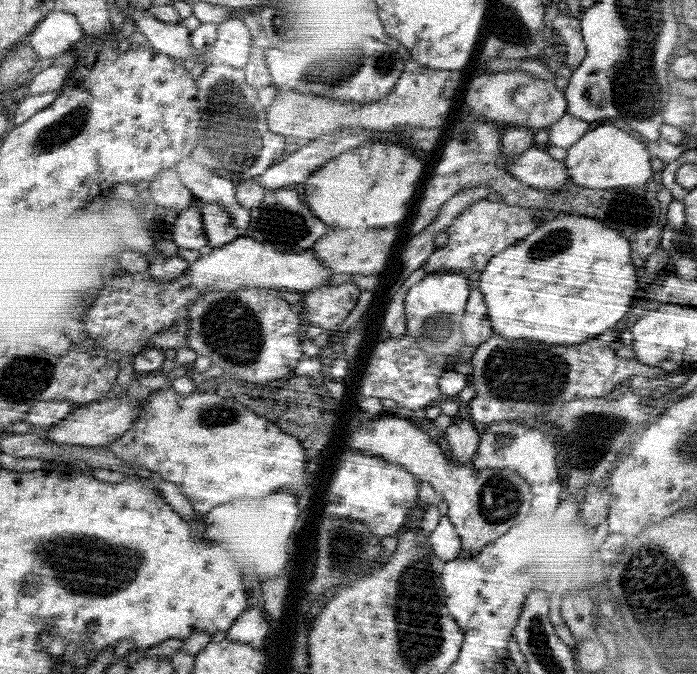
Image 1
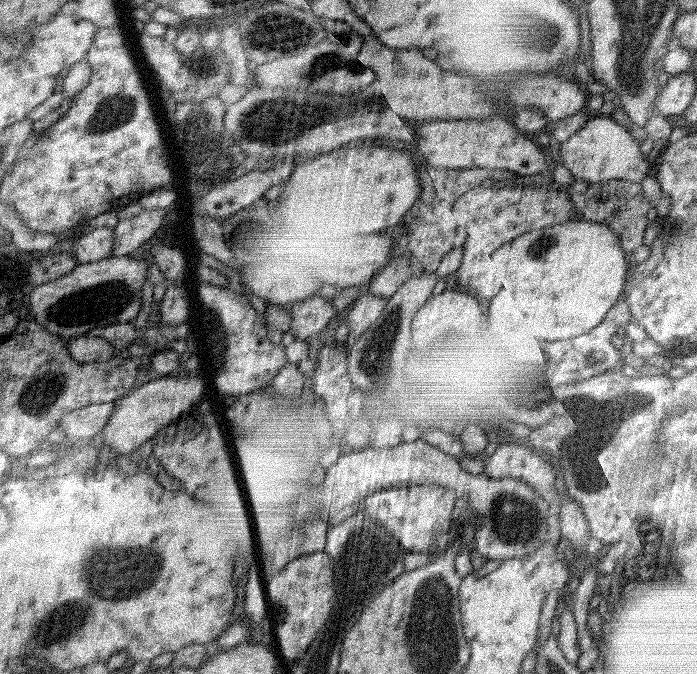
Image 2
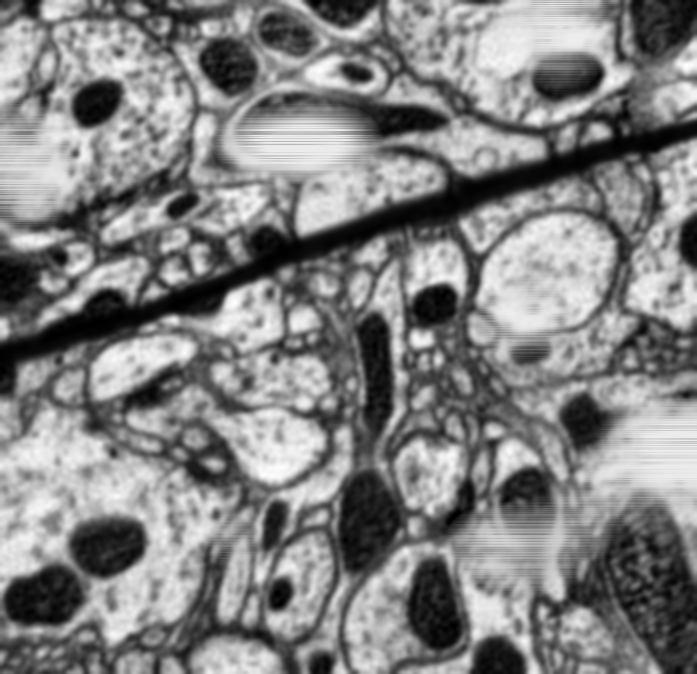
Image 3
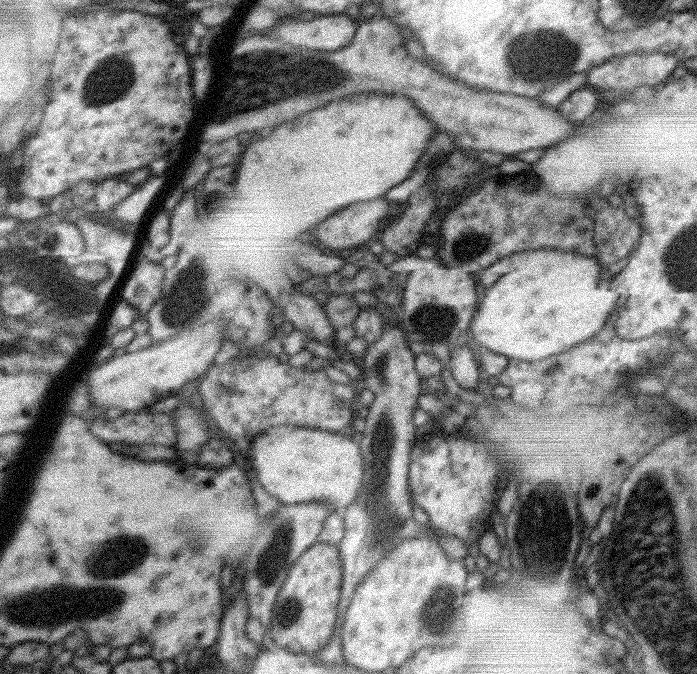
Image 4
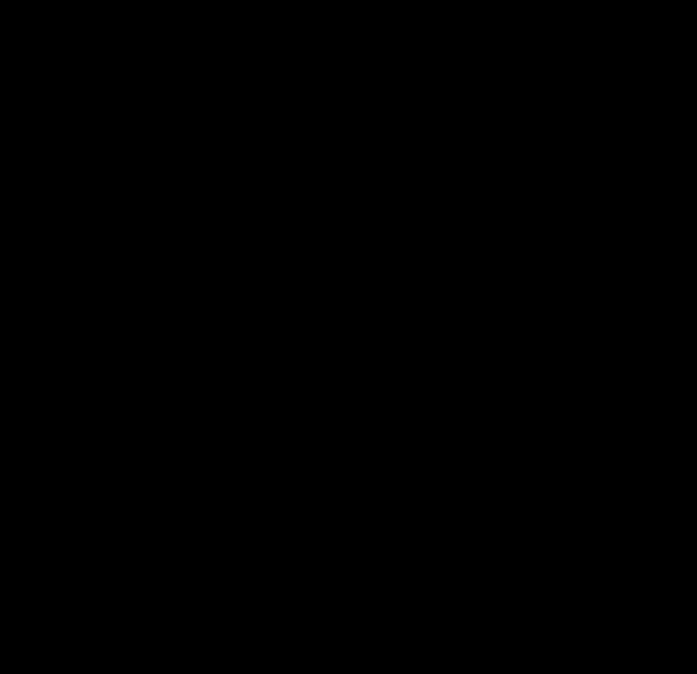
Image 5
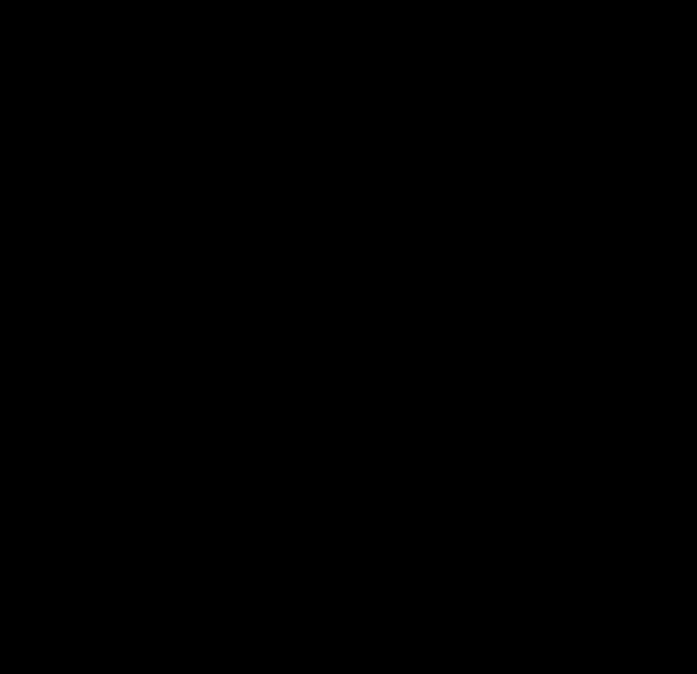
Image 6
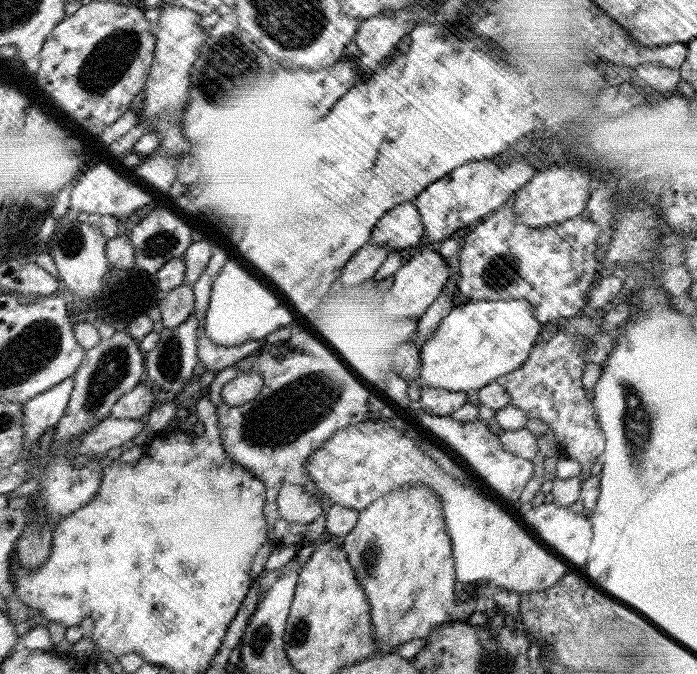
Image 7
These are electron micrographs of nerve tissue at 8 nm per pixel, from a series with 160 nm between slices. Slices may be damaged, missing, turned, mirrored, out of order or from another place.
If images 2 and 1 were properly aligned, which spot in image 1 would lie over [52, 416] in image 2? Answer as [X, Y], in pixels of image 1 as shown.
[32, 410]

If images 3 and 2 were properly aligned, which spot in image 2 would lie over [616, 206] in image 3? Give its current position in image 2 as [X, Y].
[610, 222]

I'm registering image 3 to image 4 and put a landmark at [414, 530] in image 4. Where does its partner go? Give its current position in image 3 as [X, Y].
[405, 522]

